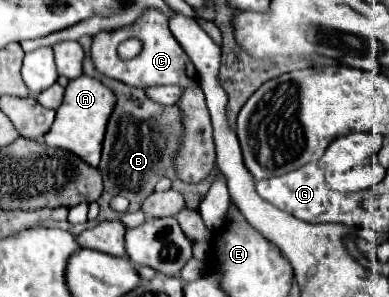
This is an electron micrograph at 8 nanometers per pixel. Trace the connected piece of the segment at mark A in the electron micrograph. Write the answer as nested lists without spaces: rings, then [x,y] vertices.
[[[79,76],[67,84],[53,126],[41,140],[51,148],[69,150],[81,160],[85,160],[87,164],[97,166],[101,156],[101,144],[103,144],[103,128],[107,126],[107,114],[111,114],[113,104],[115,104],[115,94],[107,86],[103,86],[97,78]]]

